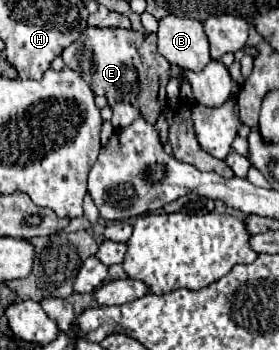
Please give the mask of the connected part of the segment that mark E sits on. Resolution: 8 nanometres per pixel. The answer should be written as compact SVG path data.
M86 28L78 42L70 44L64 52L64 66L76 70L92 88L94 94L106 96L108 106L116 102L128 102L140 108L142 118L150 124L156 122L158 114L168 106L166 84L170 80L170 62L160 56L156 48L156 34L148 38L134 30L110 30L110 28Z

